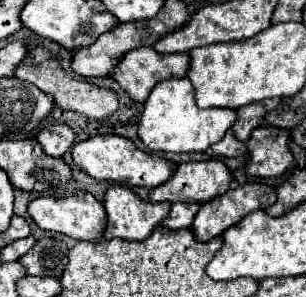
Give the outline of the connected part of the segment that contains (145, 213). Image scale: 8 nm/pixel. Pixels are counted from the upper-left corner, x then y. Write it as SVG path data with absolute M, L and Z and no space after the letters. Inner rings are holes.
M112 185L104 195L108 225L104 239L120 237L128 241L144 241L156 225L168 215L170 203L142 201L134 191L122 185Z

